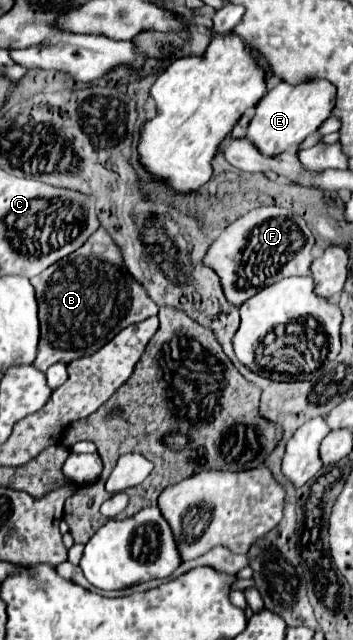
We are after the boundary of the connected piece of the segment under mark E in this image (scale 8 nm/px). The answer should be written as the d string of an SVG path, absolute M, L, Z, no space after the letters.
M315 80L309 84L285 84L281 82L269 90L257 104L255 116L247 126L247 138L255 148L265 156L277 156L289 146L301 144L309 134L313 134L323 120L329 118L331 108L335 106L335 86L327 80Z

